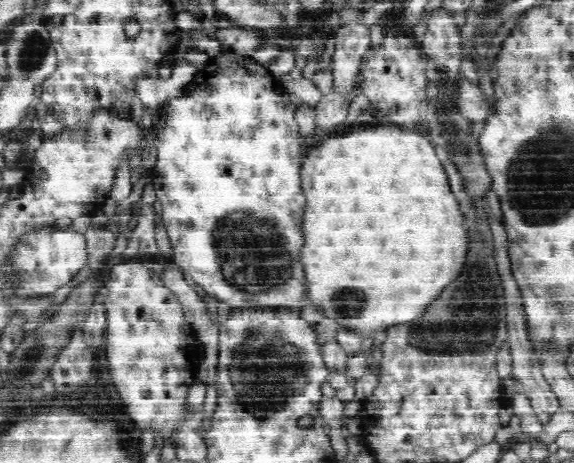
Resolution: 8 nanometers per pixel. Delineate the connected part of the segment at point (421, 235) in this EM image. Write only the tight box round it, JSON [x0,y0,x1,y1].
[299,120,467,338]

